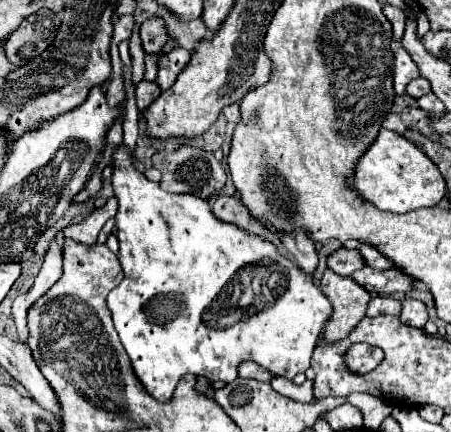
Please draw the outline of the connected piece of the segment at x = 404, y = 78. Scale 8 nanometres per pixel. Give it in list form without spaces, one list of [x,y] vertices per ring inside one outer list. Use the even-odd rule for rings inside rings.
[[[403,47],[395,49],[395,75],[393,75],[395,93],[403,95],[407,83],[417,79],[417,77],[421,77],[421,73],[419,73],[417,63],[411,59],[411,55]]]

